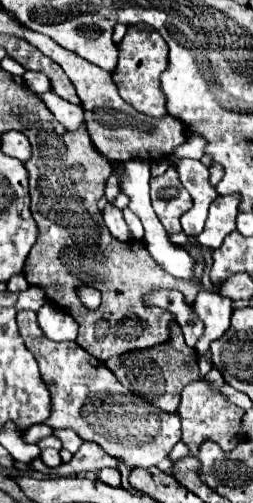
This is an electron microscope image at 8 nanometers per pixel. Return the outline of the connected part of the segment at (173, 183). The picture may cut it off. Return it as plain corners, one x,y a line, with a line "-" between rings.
169,166
165,174
151,178
151,202
167,234
179,234
179,218
191,208
193,198
181,186
181,180
177,178
177,170
173,166

